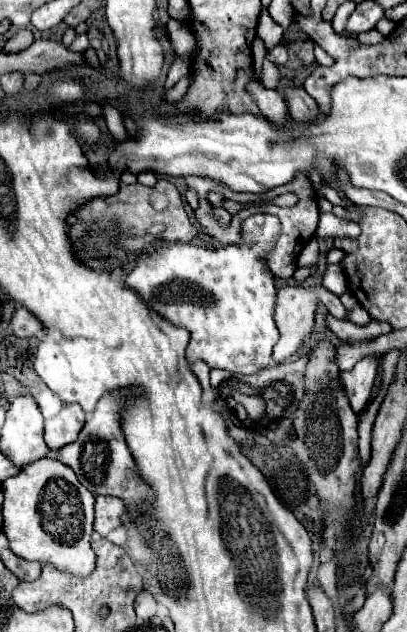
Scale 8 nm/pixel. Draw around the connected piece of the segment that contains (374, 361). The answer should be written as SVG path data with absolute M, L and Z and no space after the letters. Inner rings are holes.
M382 354L364 356L352 370L342 372L340 378L354 412L362 412L366 408L372 386L374 386L374 378L380 370L380 360L382 360Z

